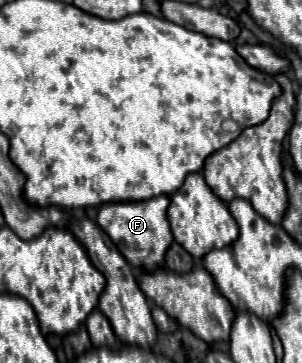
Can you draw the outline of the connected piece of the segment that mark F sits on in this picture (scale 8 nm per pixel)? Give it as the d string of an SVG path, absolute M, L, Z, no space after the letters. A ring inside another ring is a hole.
M159 195L153 199L133 201L133 203L103 203L97 213L97 225L109 235L111 227L111 241L117 245L121 255L137 269L153 271L165 265L165 251L173 243L173 235L167 221L167 207L169 197Z

